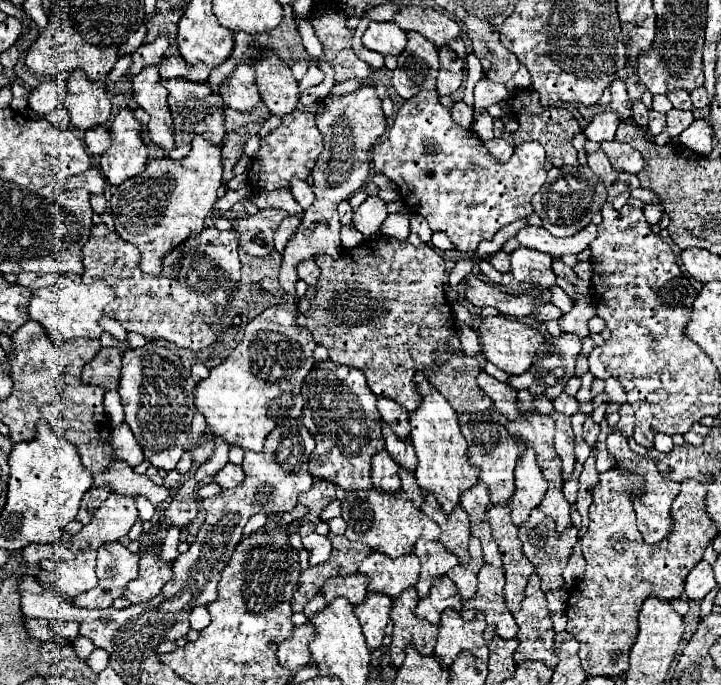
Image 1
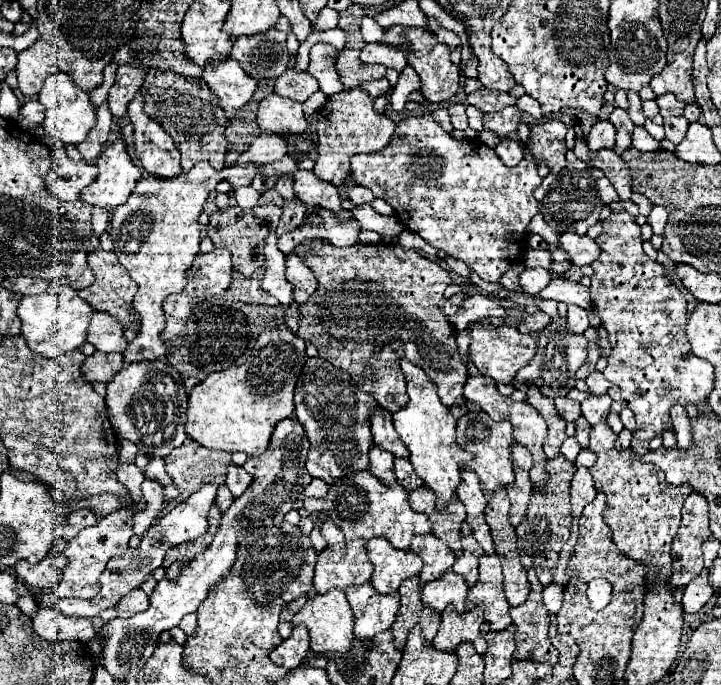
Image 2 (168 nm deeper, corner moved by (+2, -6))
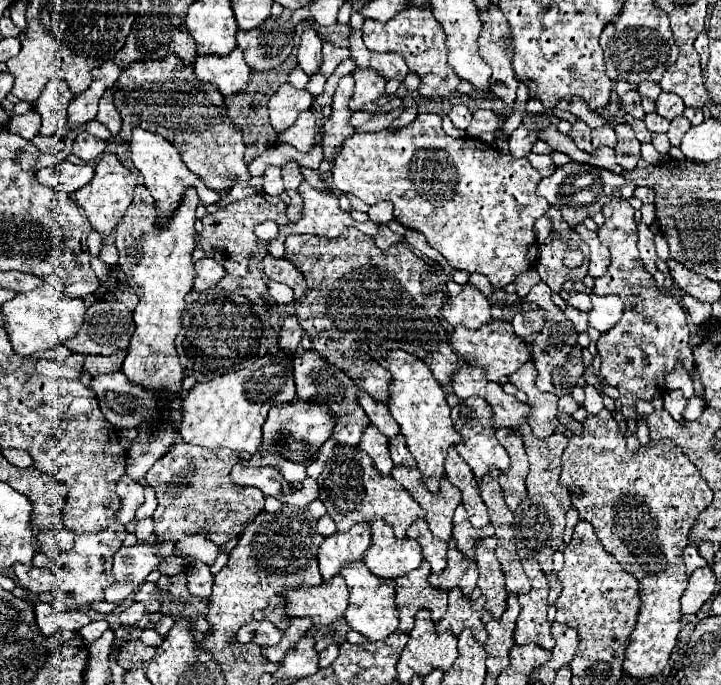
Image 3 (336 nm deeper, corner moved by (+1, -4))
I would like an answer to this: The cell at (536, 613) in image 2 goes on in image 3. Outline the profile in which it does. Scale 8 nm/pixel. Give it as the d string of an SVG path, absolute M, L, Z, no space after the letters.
M533 558L523 560L523 570L531 580L531 592L519 596L521 614L517 618L515 644L537 644L545 650L553 650L555 640L551 636L551 624L547 622L547 578Z

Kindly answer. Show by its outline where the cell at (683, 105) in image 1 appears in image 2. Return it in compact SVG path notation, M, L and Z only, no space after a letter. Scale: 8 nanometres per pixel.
M662 94L656 98L658 108L660 108L660 116L668 118L668 116L682 116L684 104L674 96L674 94Z

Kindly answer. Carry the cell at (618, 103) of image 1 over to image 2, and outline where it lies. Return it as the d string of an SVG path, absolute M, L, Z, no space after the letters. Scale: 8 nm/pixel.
M614 108L612 116L610 116L610 122L612 122L614 128L616 128L616 146L614 146L614 152L616 152L618 156L622 156L622 154L632 146L634 122L630 120L628 112L622 110L622 108Z

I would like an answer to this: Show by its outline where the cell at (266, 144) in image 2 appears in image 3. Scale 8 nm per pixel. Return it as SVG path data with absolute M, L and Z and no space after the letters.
M137 126L137 128L133 128L133 136L131 136L129 146L131 146L131 160L133 160L135 168L141 172L143 184L147 186L151 196L155 198L155 204L157 204L161 220L171 216L171 212L181 202L181 196L183 196L187 186L195 186L197 188L201 204L213 204L213 202L221 200L221 194L211 190L211 188L205 188L205 184L201 184L201 180L197 176L193 176L193 172L183 164L177 148L173 144L165 142L161 136L153 134L153 132L145 132L143 128Z

